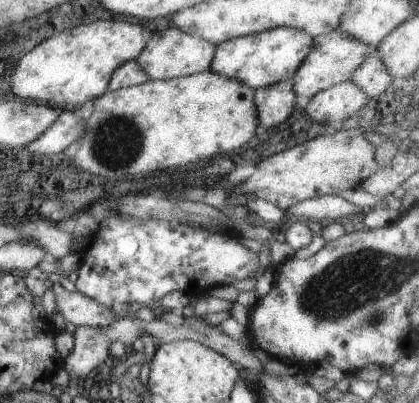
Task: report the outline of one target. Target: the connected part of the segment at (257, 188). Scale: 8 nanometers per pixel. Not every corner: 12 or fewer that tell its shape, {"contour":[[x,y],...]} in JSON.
{"contour":[[359,128],[257,162],[242,185],[283,212],[378,170]]}

